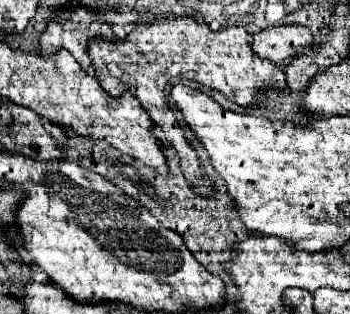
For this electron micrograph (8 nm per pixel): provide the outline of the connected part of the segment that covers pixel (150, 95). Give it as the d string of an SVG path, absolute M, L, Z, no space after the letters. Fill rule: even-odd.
M159 16L151 24L135 24L131 34L127 34L127 40L119 40L117 44L113 44L109 40L97 38L89 46L91 64L95 68L95 78L99 80L101 88L115 98L119 98L125 90L135 92L149 116L163 128L169 144L179 152L187 184L191 184L193 180L199 182L195 186L195 192L199 196L211 196L215 184L199 168L199 156L185 138L185 130L181 130L181 126L167 126L167 118L171 116L171 112L165 96L165 86L171 78L187 78L201 86L219 90L227 100L235 102L241 108L257 106L255 96L259 92L269 88L285 90L287 86L283 70L279 70L279 66L271 64L269 60L259 58L251 50L251 40L251 34L247 34L247 30L241 26L211 32L209 26L189 18L169 20ZM151 110L159 110L163 114L151 114Z

